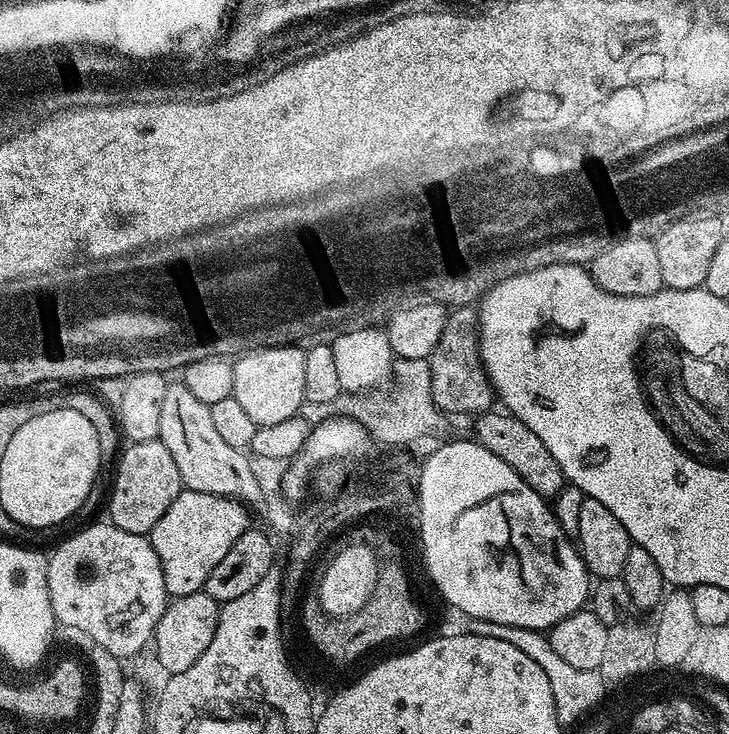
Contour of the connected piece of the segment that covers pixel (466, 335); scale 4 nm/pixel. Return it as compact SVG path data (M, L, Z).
M453 307L447 313L442 338L438 338L438 346L434 346L434 350L428 355L428 362L432 402L442 413L479 414L493 407L492 383L488 381L488 372L480 361L478 312L475 307Z

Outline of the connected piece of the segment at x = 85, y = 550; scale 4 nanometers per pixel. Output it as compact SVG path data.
M111 522L92 524L81 532L64 540L48 556L48 589L50 606L56 610L70 626L82 630L84 635L95 637L99 645L110 654L125 658L139 657L153 643L156 627L162 614L168 608L170 597L166 582L162 578L162 566L148 536L130 534Z

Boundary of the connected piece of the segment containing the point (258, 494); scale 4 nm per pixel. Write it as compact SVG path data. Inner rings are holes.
M183 381L169 383L162 400L159 437L170 450L187 491L228 496L245 506L264 500L260 485L252 473L251 459L243 450L227 445L211 421L209 404L198 401Z

